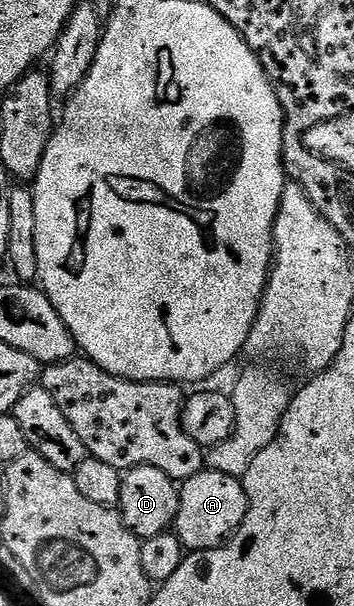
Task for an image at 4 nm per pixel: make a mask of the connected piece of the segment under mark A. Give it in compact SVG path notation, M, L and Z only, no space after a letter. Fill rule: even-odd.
M206 467L202 472L181 482L178 491L178 517L172 529L186 551L215 549L226 544L241 527L249 506L250 501L239 478Z

